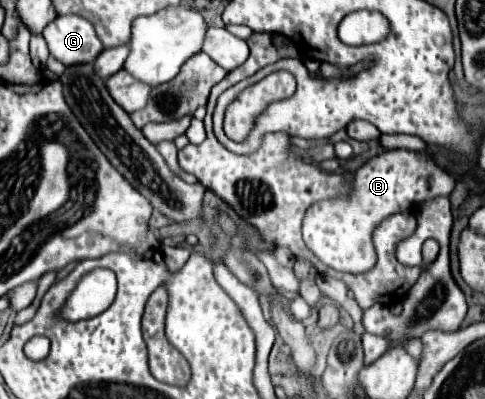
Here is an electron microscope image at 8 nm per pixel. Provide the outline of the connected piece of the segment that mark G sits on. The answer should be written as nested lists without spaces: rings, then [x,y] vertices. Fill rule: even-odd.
[[[58,16],[42,32],[50,56],[64,66],[74,66],[78,62],[94,62],[104,50],[98,40],[94,26],[80,16]]]

